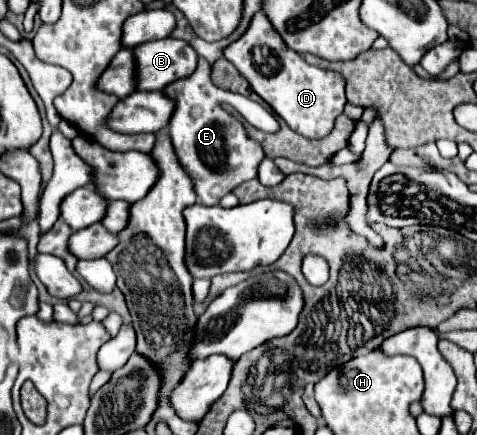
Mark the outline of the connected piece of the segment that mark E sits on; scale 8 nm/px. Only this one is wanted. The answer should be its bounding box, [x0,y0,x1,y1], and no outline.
[165,57,265,205]

